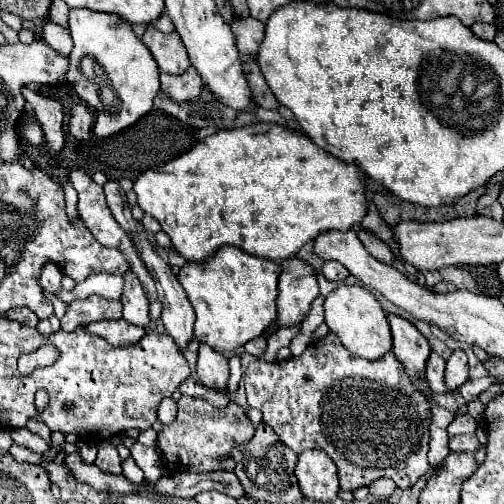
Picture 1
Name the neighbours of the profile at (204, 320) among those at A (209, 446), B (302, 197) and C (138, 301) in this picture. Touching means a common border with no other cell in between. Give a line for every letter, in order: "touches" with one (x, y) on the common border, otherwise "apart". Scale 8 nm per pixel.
A: apart
B: touches (241, 250)
C: apart

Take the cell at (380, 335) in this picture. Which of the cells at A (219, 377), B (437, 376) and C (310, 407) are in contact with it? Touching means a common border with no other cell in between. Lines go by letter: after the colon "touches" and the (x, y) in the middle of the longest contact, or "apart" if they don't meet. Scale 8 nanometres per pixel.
A: apart
B: apart
C: touches (352, 352)

